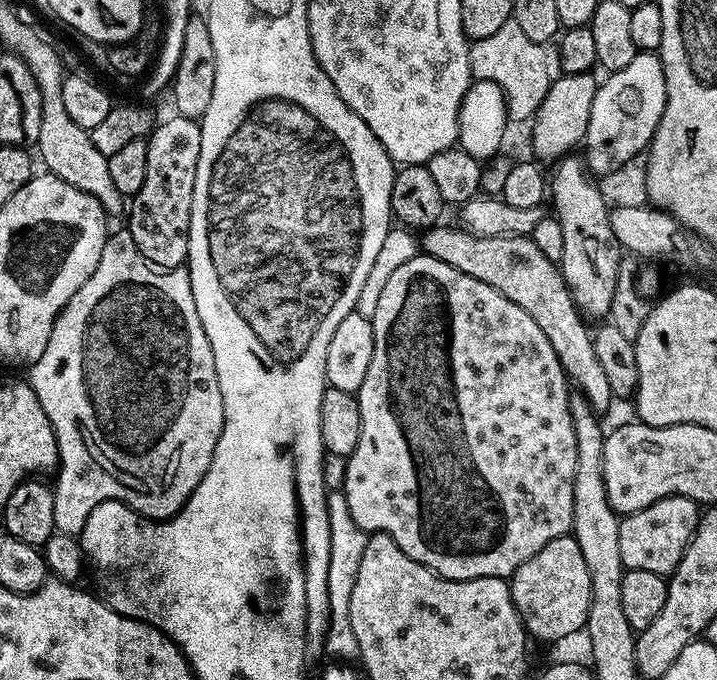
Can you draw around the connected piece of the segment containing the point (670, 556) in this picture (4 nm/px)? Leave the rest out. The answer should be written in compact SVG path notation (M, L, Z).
M667 496L646 506L646 510L623 517L618 530L618 550L622 553L625 569L650 570L650 574L665 578L671 576L678 562L682 562L682 554L696 533L701 515L701 505L695 500L685 496Z

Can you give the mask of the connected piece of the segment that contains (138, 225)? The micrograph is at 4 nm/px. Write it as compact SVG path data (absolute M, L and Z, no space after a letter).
M169 116L169 120L161 124L159 121L147 137L146 179L142 182L142 190L138 190L131 201L126 224L137 250L149 264L161 270L181 267L188 259L194 174L198 170L198 154L202 150L199 123L185 116Z

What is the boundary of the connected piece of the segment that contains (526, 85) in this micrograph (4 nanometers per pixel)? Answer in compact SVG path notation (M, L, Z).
M509 22L495 32L490 38L471 41L468 61L473 81L493 80L500 87L506 98L509 121L531 121L542 98L546 98L548 87L552 85L554 72L548 69L548 51L545 45L530 42L522 31L522 26Z

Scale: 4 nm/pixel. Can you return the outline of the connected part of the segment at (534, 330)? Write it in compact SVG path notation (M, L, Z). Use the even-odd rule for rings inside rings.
M418 254L410 262L406 262L406 266L401 266L386 281L386 286L382 289L382 298L378 298L378 310L374 310L370 319L374 330L374 354L370 357L370 367L366 370L366 379L362 382L360 389L355 392L358 410L362 414L362 434L358 434L358 446L354 446L354 450L347 456L342 489L346 498L346 506L350 508L350 518L363 532L369 534L385 532L390 538L394 538L394 542L406 555L414 558L414 562L426 566L437 576L445 576L447 580L473 580L487 576L510 578L518 570L518 566L522 566L522 562L530 562L530 558L534 558L534 554L538 554L538 550L542 550L542 546L546 546L546 542L554 542L554 538L569 535L574 522L574 474L578 462L578 442L574 440L574 422L570 420L570 402L568 401L570 381L564 375L562 366L558 362L558 354L554 354L554 346L550 346L550 342L547 340L546 334L542 334L538 322L534 322L534 318L530 318L530 314L526 314L526 310L522 310L522 306L518 306L514 302L510 302L510 298L498 294L498 290L494 290L494 286L486 286L486 282L478 282L478 278L474 278L470 274L462 274L462 270L454 270L454 266L427 254Z

